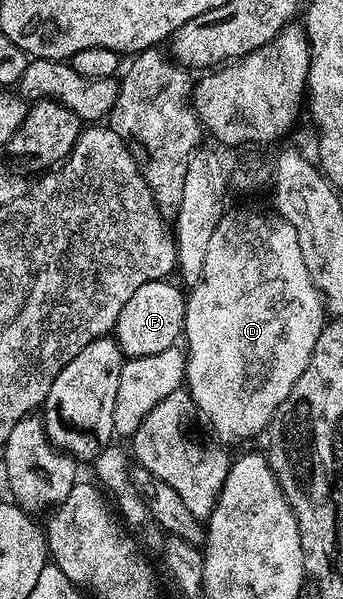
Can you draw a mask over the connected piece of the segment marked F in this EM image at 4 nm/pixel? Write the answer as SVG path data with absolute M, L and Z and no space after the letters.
M163 280L140 284L140 288L132 292L128 304L120 308L112 337L126 358L154 356L156 352L164 352L164 348L172 348L183 337L186 328L186 294L181 290L181 285L173 286L172 283Z

